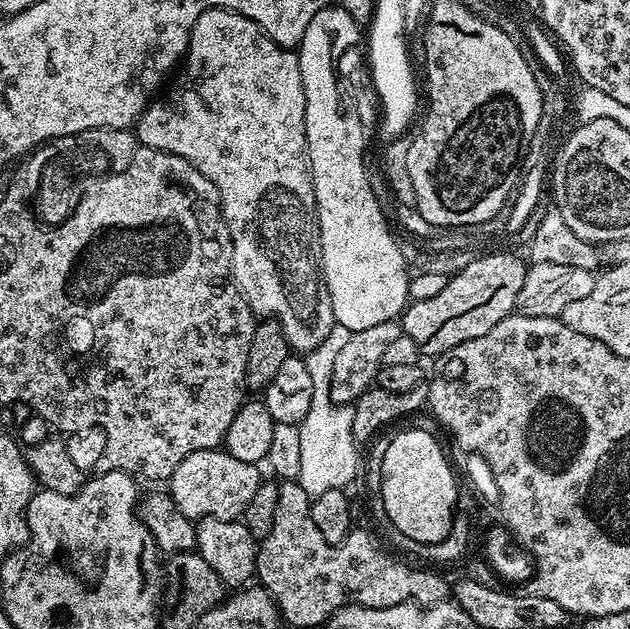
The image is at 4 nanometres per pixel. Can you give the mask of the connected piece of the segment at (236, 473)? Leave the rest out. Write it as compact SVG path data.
M224 449L196 451L181 462L179 469L175 469L173 478L168 480L167 491L178 509L191 520L203 519L207 515L216 519L237 519L263 482L261 469L256 463L231 457Z

